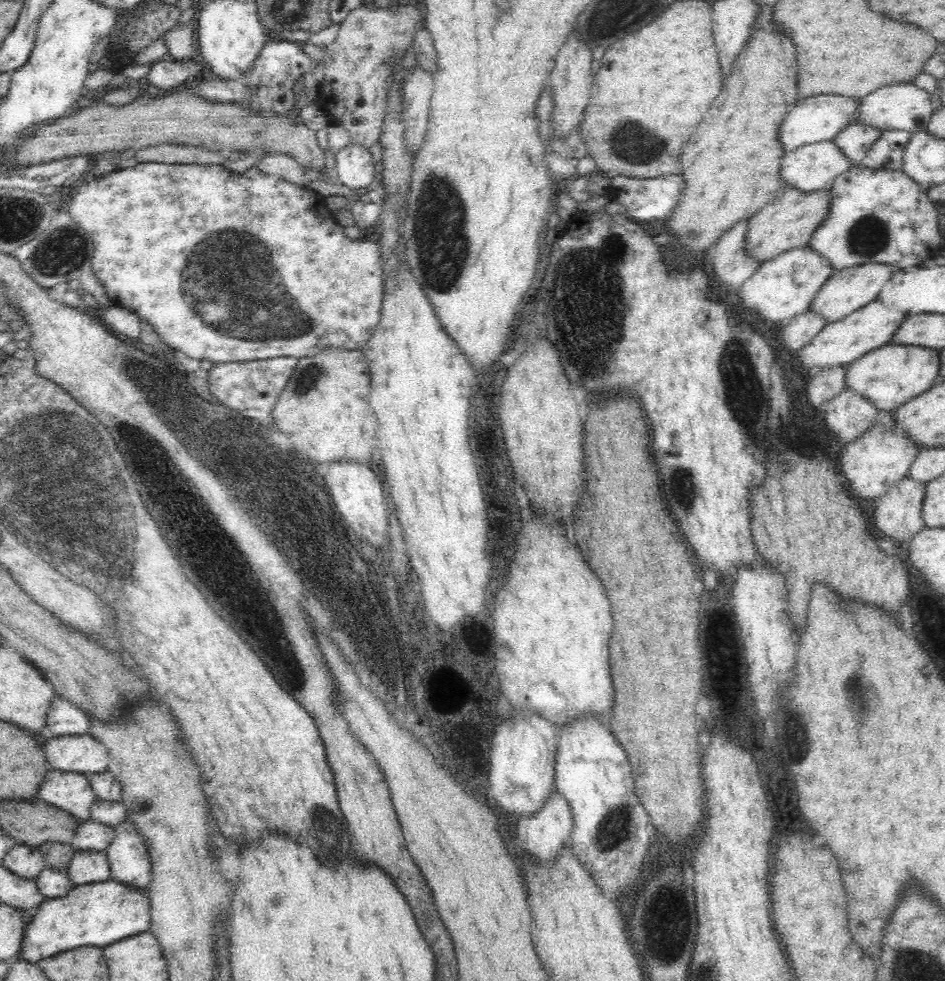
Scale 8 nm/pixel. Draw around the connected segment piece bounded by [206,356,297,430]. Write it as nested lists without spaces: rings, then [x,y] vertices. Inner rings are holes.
[[[291,356],[246,360],[239,363],[215,363],[208,370],[206,390],[209,396],[218,398],[218,402],[226,404],[228,408],[240,412],[246,418],[258,420],[262,426],[272,426],[270,430],[275,430],[271,412],[296,365],[297,359]]]

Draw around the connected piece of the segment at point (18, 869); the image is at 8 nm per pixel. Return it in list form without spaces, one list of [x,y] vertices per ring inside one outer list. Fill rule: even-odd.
[[[16,843],[1,862],[8,870],[25,879],[34,879],[46,866],[44,857],[37,846]]]

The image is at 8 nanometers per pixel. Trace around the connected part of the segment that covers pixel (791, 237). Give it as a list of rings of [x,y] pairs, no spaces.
[[[783,186],[764,208],[749,218],[744,236],[744,253],[762,262],[791,248],[808,245],[810,236],[826,214],[830,214],[830,188],[804,193],[798,187]]]

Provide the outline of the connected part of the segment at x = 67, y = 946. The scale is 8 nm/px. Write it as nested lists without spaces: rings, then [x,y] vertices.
[[[108,879],[74,886],[64,896],[46,899],[24,928],[21,960],[32,963],[78,947],[105,947],[113,942],[148,931],[151,925],[148,891]]]

